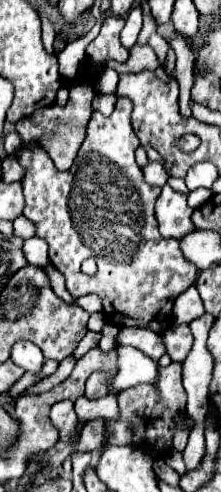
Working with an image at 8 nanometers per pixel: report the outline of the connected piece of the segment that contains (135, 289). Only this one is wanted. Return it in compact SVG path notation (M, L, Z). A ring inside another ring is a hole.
M117 99L111 117L103 117L99 111L91 117L87 127L87 137L79 155L69 171L59 171L45 151L39 147L21 149L17 155L21 167L25 169L23 193L25 193L25 217L35 223L37 237L49 245L49 261L67 279L69 293L77 299L81 295L95 293L103 299L103 317L107 323L117 327L149 327L161 311L171 309L177 295L187 291L197 277L197 269L183 257L179 243L165 241L159 233L155 219L155 201L161 187L153 187L143 179L139 165L135 163L135 149L139 139L131 127L131 101ZM93 257L97 263L95 275L83 275L81 263Z

